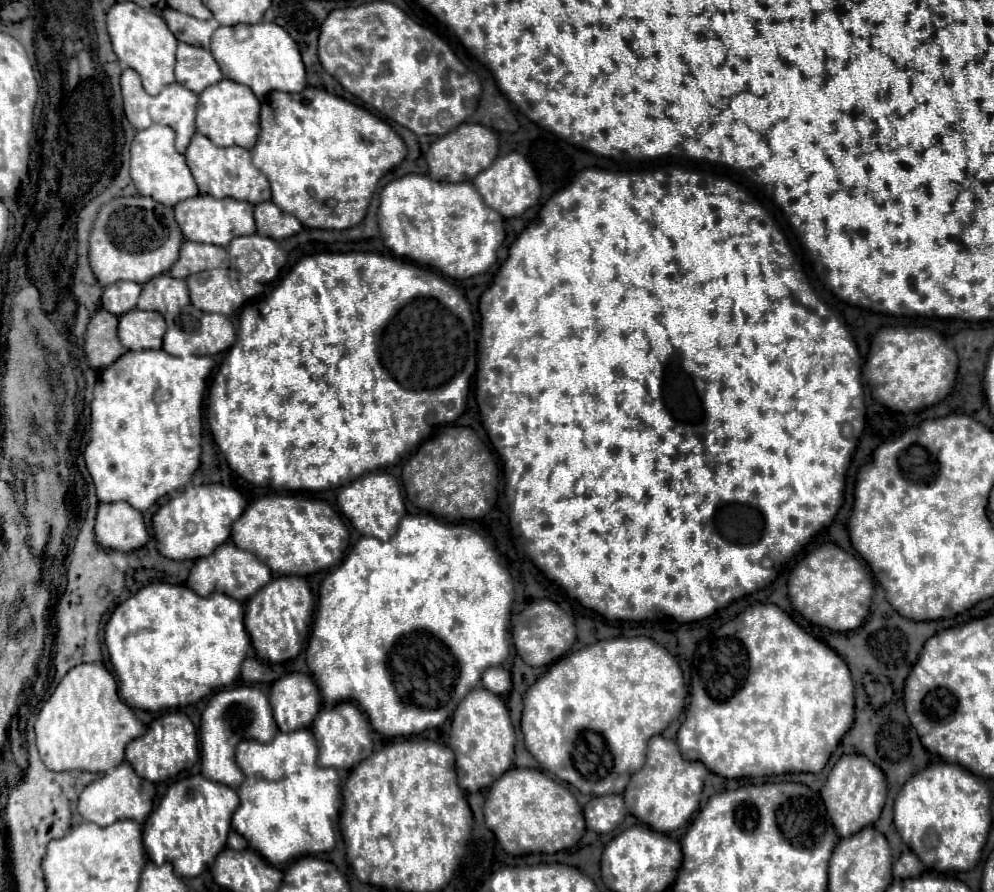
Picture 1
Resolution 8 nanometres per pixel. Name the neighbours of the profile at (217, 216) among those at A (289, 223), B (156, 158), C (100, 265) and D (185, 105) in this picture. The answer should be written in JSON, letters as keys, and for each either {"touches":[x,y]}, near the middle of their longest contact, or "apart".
{"A":{"touches":[254,219]},"B":{"touches":[185,199]},"C":{"touches":[177,224]},"D":"apart"}

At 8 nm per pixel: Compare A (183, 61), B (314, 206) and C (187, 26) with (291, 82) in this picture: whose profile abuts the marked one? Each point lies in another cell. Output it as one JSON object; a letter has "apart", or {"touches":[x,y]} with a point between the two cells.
{"A":{"touches":[216,62]},"B":{"touches":[284,91]},"C":{"touches":[211,36]}}

